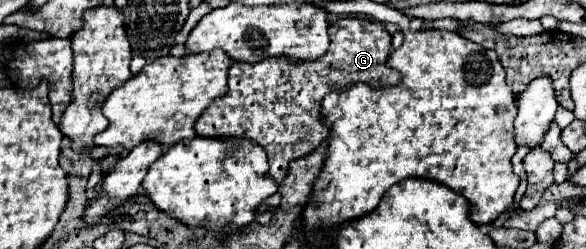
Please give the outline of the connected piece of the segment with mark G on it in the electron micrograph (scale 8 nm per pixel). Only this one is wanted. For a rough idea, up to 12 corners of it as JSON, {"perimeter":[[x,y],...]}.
{"perimeter":[[341,19],[311,63],[233,63],[199,137],[249,139],[281,183],[327,139],[323,97],[391,87],[391,35]]}

